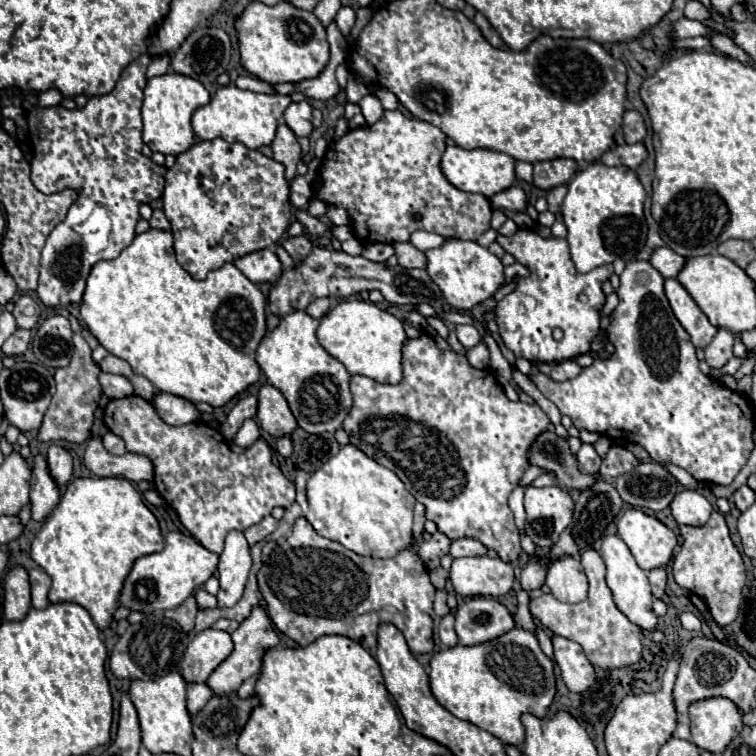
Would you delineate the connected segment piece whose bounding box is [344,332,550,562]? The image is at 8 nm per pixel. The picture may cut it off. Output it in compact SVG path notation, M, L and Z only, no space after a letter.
M426 332L406 340L402 350L402 374L400 384L394 386L380 384L366 376L350 378L354 402L344 420L350 442L378 464L390 468L404 486L408 486L408 492L426 506L426 518L436 522L438 530L450 540L476 538L486 548L496 550L504 562L514 562L522 548L514 526L514 514L508 508L508 496L530 466L528 450L546 430L550 422L548 416L536 404L508 400L490 370L470 366L468 360L454 350L440 350Z

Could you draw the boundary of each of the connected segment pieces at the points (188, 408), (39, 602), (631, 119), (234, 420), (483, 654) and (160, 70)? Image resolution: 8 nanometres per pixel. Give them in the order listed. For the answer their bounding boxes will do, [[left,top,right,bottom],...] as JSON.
[[154,392,200,426],[30,568,50,608],[622,110,646,144],[220,396,258,440],[430,628,556,746],[146,56,170,78]]

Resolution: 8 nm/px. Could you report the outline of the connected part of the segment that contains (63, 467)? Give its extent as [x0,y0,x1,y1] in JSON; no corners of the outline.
[46,444,72,486]

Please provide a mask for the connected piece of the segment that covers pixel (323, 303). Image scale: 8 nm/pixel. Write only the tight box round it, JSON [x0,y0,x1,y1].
[306,298,330,320]

